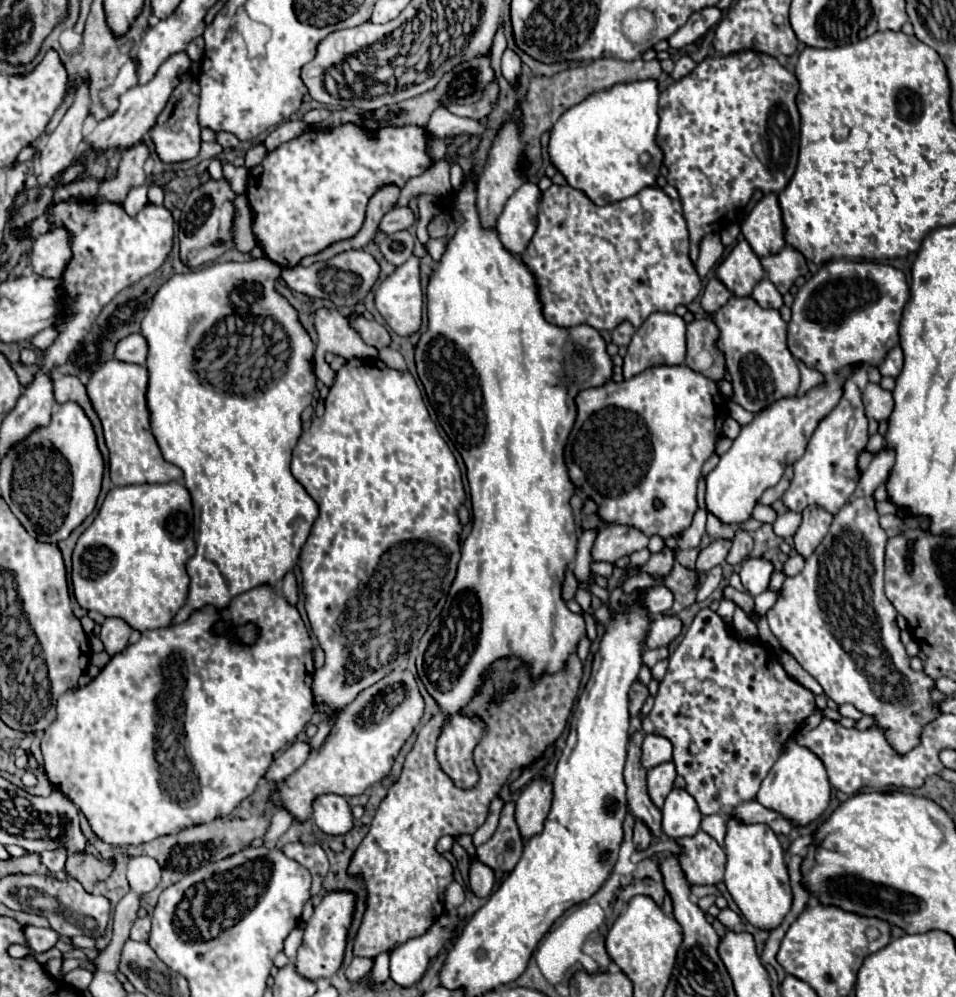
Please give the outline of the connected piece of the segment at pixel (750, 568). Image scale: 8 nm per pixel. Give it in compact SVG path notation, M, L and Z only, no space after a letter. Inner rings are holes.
M746 558L738 570L742 586L750 596L758 596L768 590L772 572L774 572L774 566L766 558Z

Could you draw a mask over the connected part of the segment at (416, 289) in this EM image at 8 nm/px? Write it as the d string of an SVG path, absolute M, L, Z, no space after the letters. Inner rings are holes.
M410 256L404 264L396 266L396 270L388 274L374 292L376 310L382 314L382 318L398 336L410 336L418 332L422 326L422 288L420 288L419 266L420 260L416 256Z

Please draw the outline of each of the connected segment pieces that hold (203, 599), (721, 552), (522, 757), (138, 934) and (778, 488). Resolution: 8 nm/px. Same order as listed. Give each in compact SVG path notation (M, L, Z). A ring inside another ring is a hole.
M262 258L262 260L250 260L250 262L218 262L218 264L210 264L210 266L204 266L204 268L196 268L196 270L184 272L184 274L174 274L174 276L170 276L170 278L160 286L160 290L154 294L152 306L150 306L150 310L146 312L146 318L142 320L142 336L144 336L146 342L148 342L148 360L146 360L146 368L148 368L148 390L146 390L146 402L148 402L148 412L150 412L150 428L152 428L152 434L154 434L154 438L156 438L160 450L162 450L162 456L164 456L168 462L176 464L178 468L182 468L182 472L184 472L184 486L188 488L188 492L190 492L190 496L192 496L192 506L194 506L194 540L196 540L196 554L186 562L186 570L188 570L188 576L190 576L190 596L188 596L186 606L174 616L174 620L171 621L170 625L184 622L194 610L198 610L198 608L202 608L202 606L206 606L206 604L212 604L212 606L216 606L216 608L224 608L224 606L230 602L230 598L234 598L234 596L238 596L238 594L242 594L242 592L248 592L248 590L254 588L254 586L280 582L282 576L284 576L288 570L294 568L294 564L296 564L296 560L298 560L298 556L300 556L300 550L302 550L302 546L304 546L304 542L306 542L306 538L308 538L308 534L310 534L310 528L312 528L314 520L318 518L318 506L316 506L316 502L306 494L304 486L302 486L302 484L292 476L292 472L290 472L292 448L296 446L296 442L298 442L298 438L300 438L300 432L302 432L300 414L302 414L302 410L304 410L306 406L312 404L314 392L316 392L316 376L314 376L314 370L312 370L314 344L312 344L312 340L310 340L306 328L302 326L302 322L300 322L300 318L298 318L298 310L274 288L274 282L276 282L276 278L280 276L280 270L282 270L282 268L280 268L278 264L270 262L268 258ZM194 346L198 346L198 348L196 348L196 368L198 368L198 372L200 372L202 382L206 382L206 386L204 386L202 382L198 382L198 374L194 374Z
M716 540L710 546L702 548L696 558L696 572L708 572L710 568L718 566L726 558L730 544L732 544L730 540Z
M570 654L564 668L556 674L542 674L534 678L530 674L530 664L522 662L520 658L500 658L482 674L482 686L478 688L478 694L462 708L462 714L476 716L484 722L486 734L474 748L474 764L478 768L480 780L474 788L462 790L454 786L452 778L440 768L436 760L436 740L442 732L442 726L448 722L446 712L438 712L422 730L418 732L418 738L412 746L412 750L406 754L404 768L400 778L388 788L386 798L380 802L378 812L372 820L372 826L358 846L356 854L352 856L350 874L362 874L368 884L368 908L362 920L362 926L358 930L358 938L354 942L354 954L356 956L368 956L376 958L380 952L390 952L396 946L404 944L410 938L418 938L426 934L426 930L440 918L444 912L444 890L454 880L452 866L448 860L442 860L442 854L436 852L436 842L450 834L474 834L476 828L480 828L490 812L490 802L498 798L502 786L506 784L512 768L522 768L526 764L536 762L544 754L544 750L556 742L556 738L564 732L568 714L572 710L572 704L578 694L578 684L582 678L582 662L578 654Z
M150 916L138 918L132 926L130 938L142 938L142 942L148 942L148 936L150 936Z
M784 474L776 486L768 488L768 490L762 494L760 502L762 502L762 504L766 504L766 506L770 506L774 500L782 498L782 494L784 494L784 492L786 492L786 488L788 488L788 484L790 484L790 476L788 476L788 474Z

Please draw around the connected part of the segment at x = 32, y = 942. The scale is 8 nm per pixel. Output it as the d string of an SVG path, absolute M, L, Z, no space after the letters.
M26 926L24 936L28 938L26 942L34 952L48 952L60 940L60 934L54 932L52 928L36 928L36 926Z

